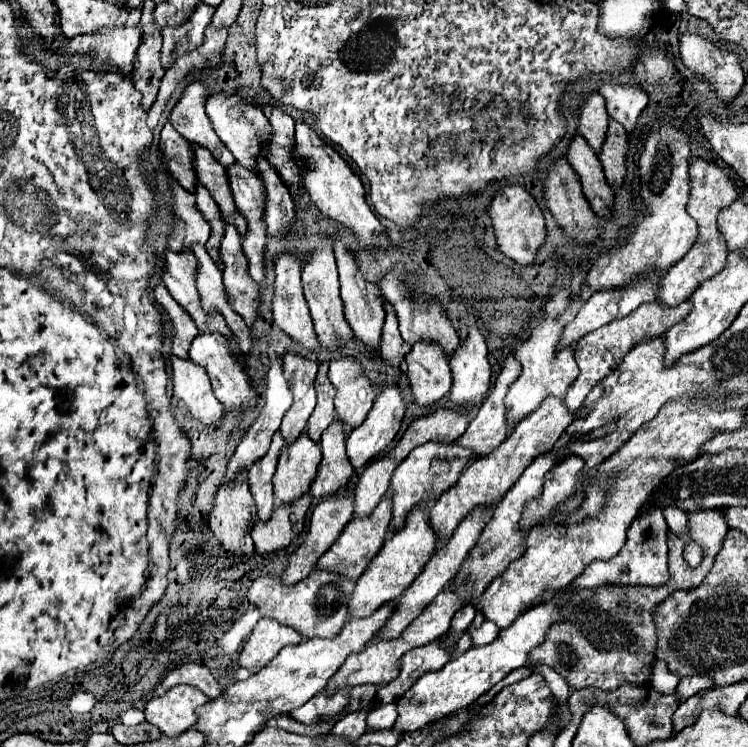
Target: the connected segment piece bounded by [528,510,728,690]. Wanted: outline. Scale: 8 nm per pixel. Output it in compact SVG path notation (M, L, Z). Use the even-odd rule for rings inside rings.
M702 510L688 516L688 534L676 538L670 534L668 546L670 546L670 580L664 586L658 588L618 588L618 586L604 586L596 592L584 590L584 594L576 594L568 606L564 606L564 622L552 626L548 632L548 638L544 640L544 646L538 646L532 650L532 658L528 660L528 666L534 664L548 664L556 672L560 672L570 688L584 688L584 686L596 686L602 690L614 690L616 686L622 686L624 682L648 682L648 658L652 658L658 636L656 636L656 624L652 618L652 610L664 602L670 594L678 590L692 590L696 588L706 574L712 568L714 556L720 550L720 542L724 540L724 534L728 532L728 524L724 518L716 518L712 510ZM686 540L698 540L704 548L704 560L698 568L690 568L682 558L682 548ZM560 644L566 644L570 652L576 656L576 666L560 664L558 648Z

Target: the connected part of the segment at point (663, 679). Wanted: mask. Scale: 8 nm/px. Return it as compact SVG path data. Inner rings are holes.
M654 658L650 664L650 684L656 686L656 690L664 690L664 694L674 692L678 686L680 678L676 674L672 674L666 666L666 662Z

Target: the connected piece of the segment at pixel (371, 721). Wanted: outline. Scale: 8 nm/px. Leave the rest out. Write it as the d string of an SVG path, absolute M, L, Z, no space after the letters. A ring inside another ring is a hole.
M394 704L378 706L378 708L370 710L370 714L368 714L368 730L392 728L396 716L398 716L398 712L396 712L396 706Z

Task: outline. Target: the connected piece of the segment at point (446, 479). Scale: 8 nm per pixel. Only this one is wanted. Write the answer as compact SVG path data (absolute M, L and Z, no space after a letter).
M426 442L418 448L414 448L408 458L394 470L390 480L390 492L392 492L392 528L400 528L408 516L408 512L422 502L424 498L438 498L448 486L454 486L456 478L464 470L464 466L472 460L472 450L460 446L458 442L440 444L440 442Z

